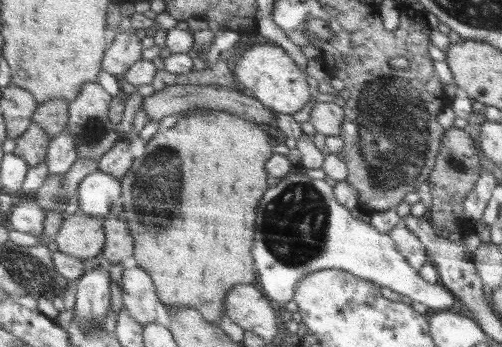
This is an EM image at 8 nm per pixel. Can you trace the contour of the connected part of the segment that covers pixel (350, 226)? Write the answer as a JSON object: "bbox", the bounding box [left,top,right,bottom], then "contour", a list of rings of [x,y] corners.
{"bbox":[254,171,457,311],"contour":[[[308,171],[285,175],[262,197],[262,206],[258,206],[258,234],[254,234],[254,262],[258,262],[258,287],[278,308],[293,300],[302,277],[328,268],[377,282],[435,311],[450,310],[457,299],[444,285],[424,281],[397,250],[392,236],[355,219],[336,200],[333,186],[324,179],[310,177]]]}

